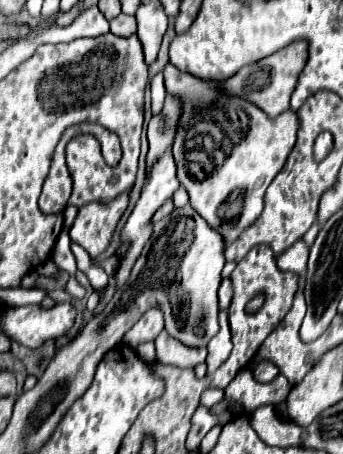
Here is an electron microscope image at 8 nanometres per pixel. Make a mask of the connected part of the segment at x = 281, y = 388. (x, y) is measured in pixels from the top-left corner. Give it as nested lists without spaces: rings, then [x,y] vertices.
[[[245,368],[238,372],[236,378],[226,386],[224,400],[212,406],[210,410],[212,414],[222,414],[224,410],[228,410],[232,402],[236,402],[236,404],[242,404],[248,414],[252,414],[252,410],[256,410],[258,406],[264,406],[264,404],[278,406],[286,402],[288,394],[290,394],[290,384],[284,374],[278,374],[268,384],[260,384],[254,378],[252,370]]]

